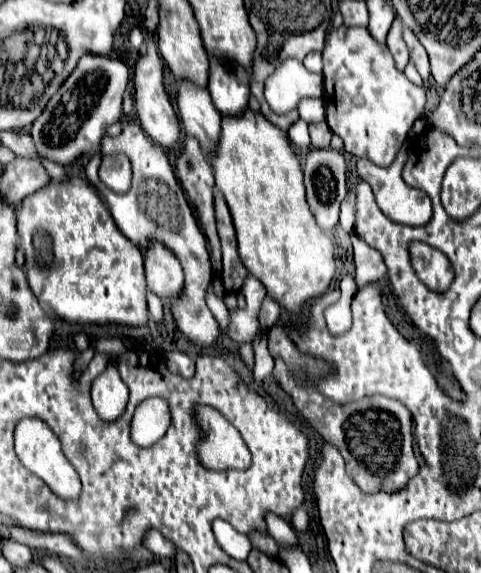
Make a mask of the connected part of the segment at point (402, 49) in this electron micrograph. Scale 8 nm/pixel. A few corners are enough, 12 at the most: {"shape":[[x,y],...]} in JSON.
{"shape":[[400,17],[388,31],[386,45],[402,71],[408,63],[408,47],[402,39]]}

